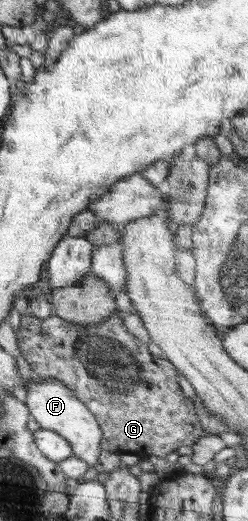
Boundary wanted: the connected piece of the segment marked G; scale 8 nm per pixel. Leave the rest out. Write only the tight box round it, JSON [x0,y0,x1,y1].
[16,311,205,459]

